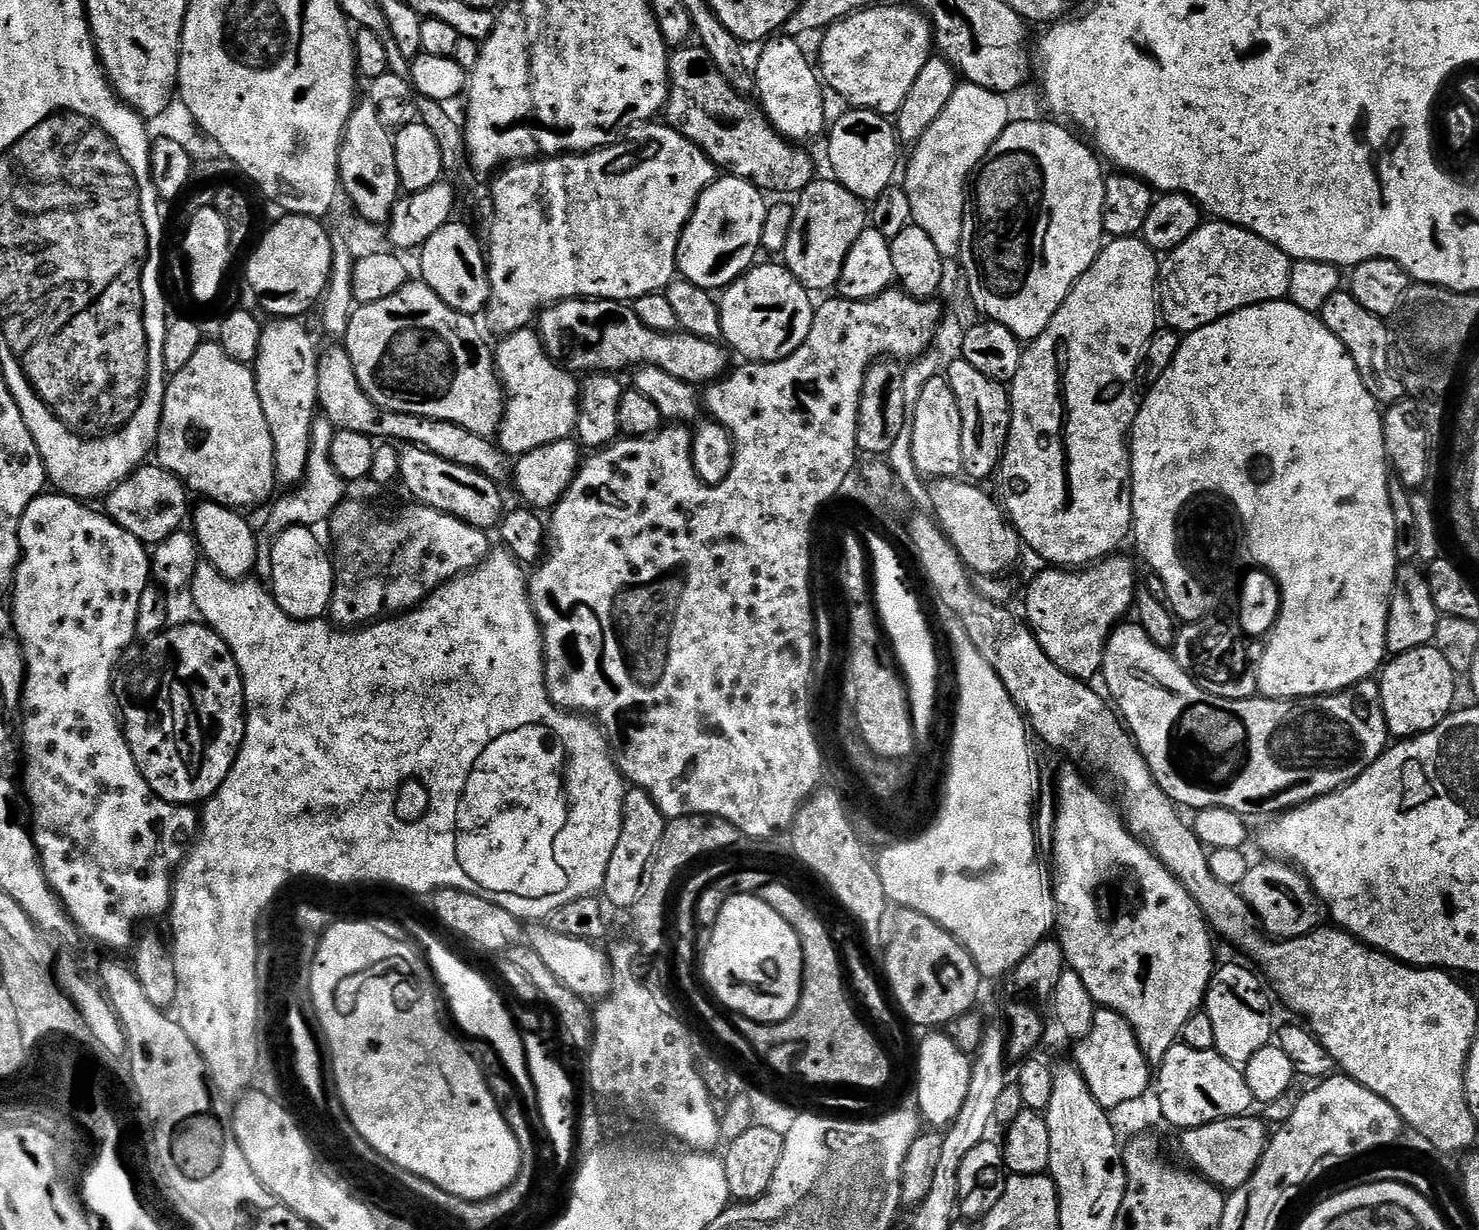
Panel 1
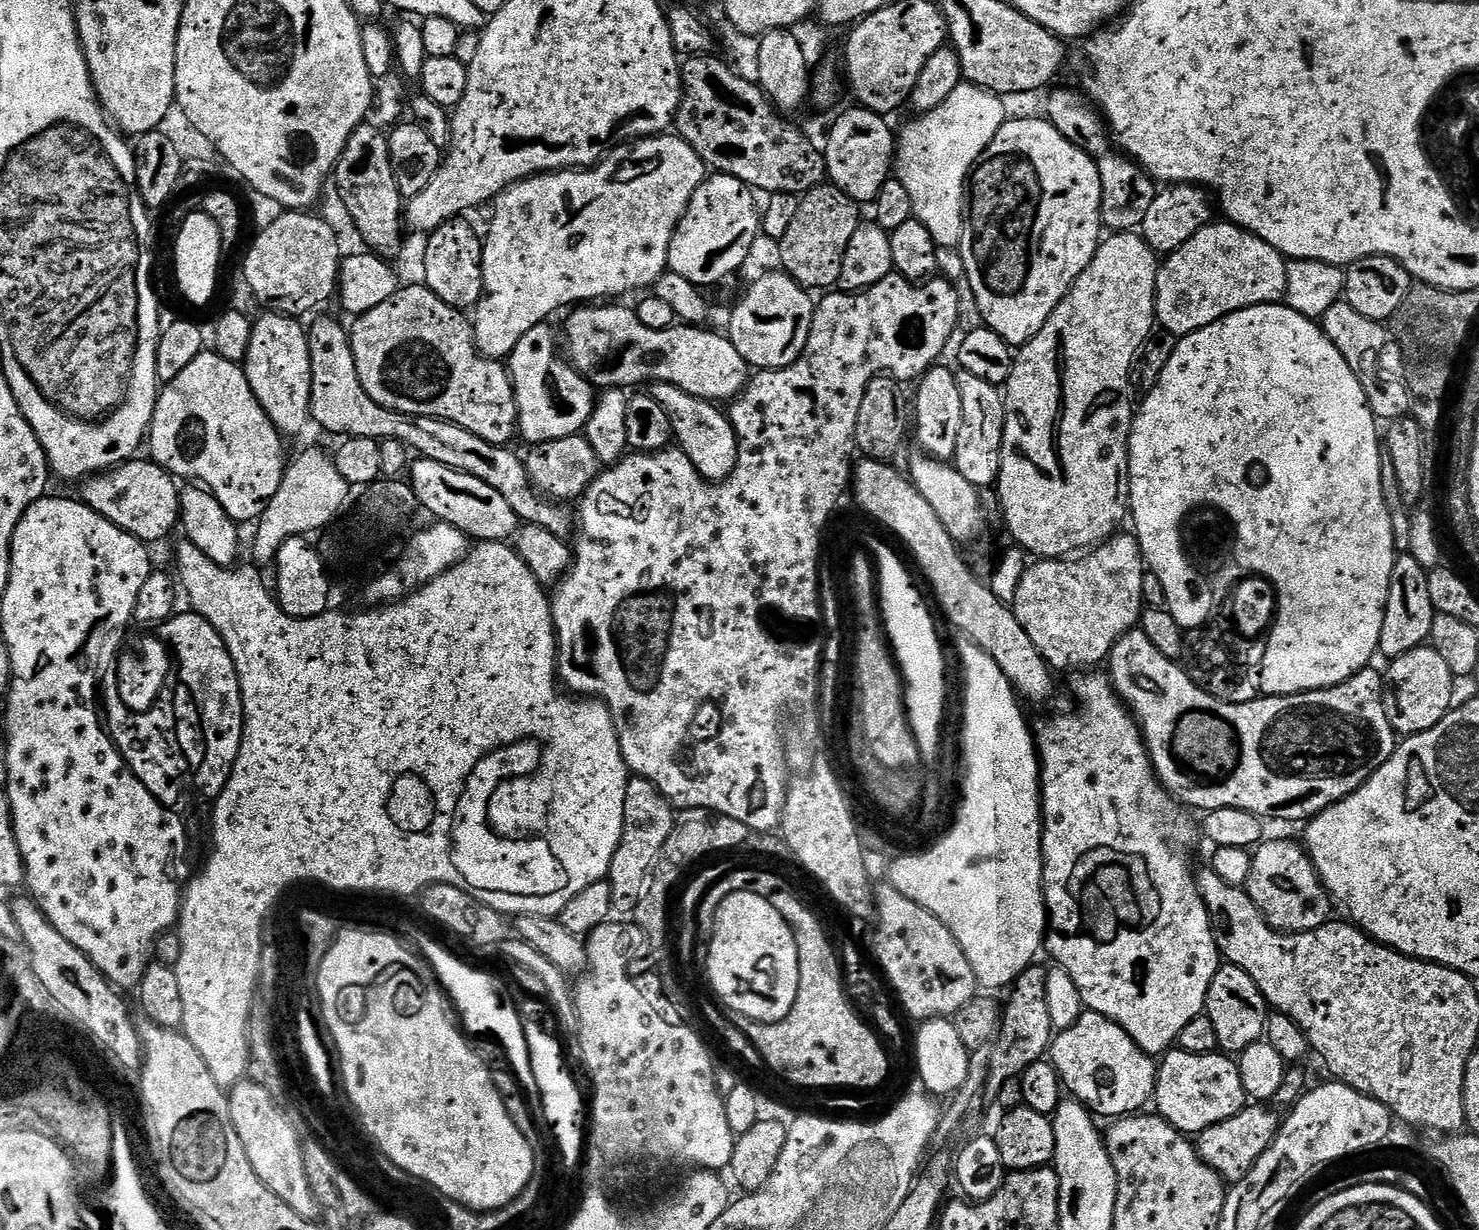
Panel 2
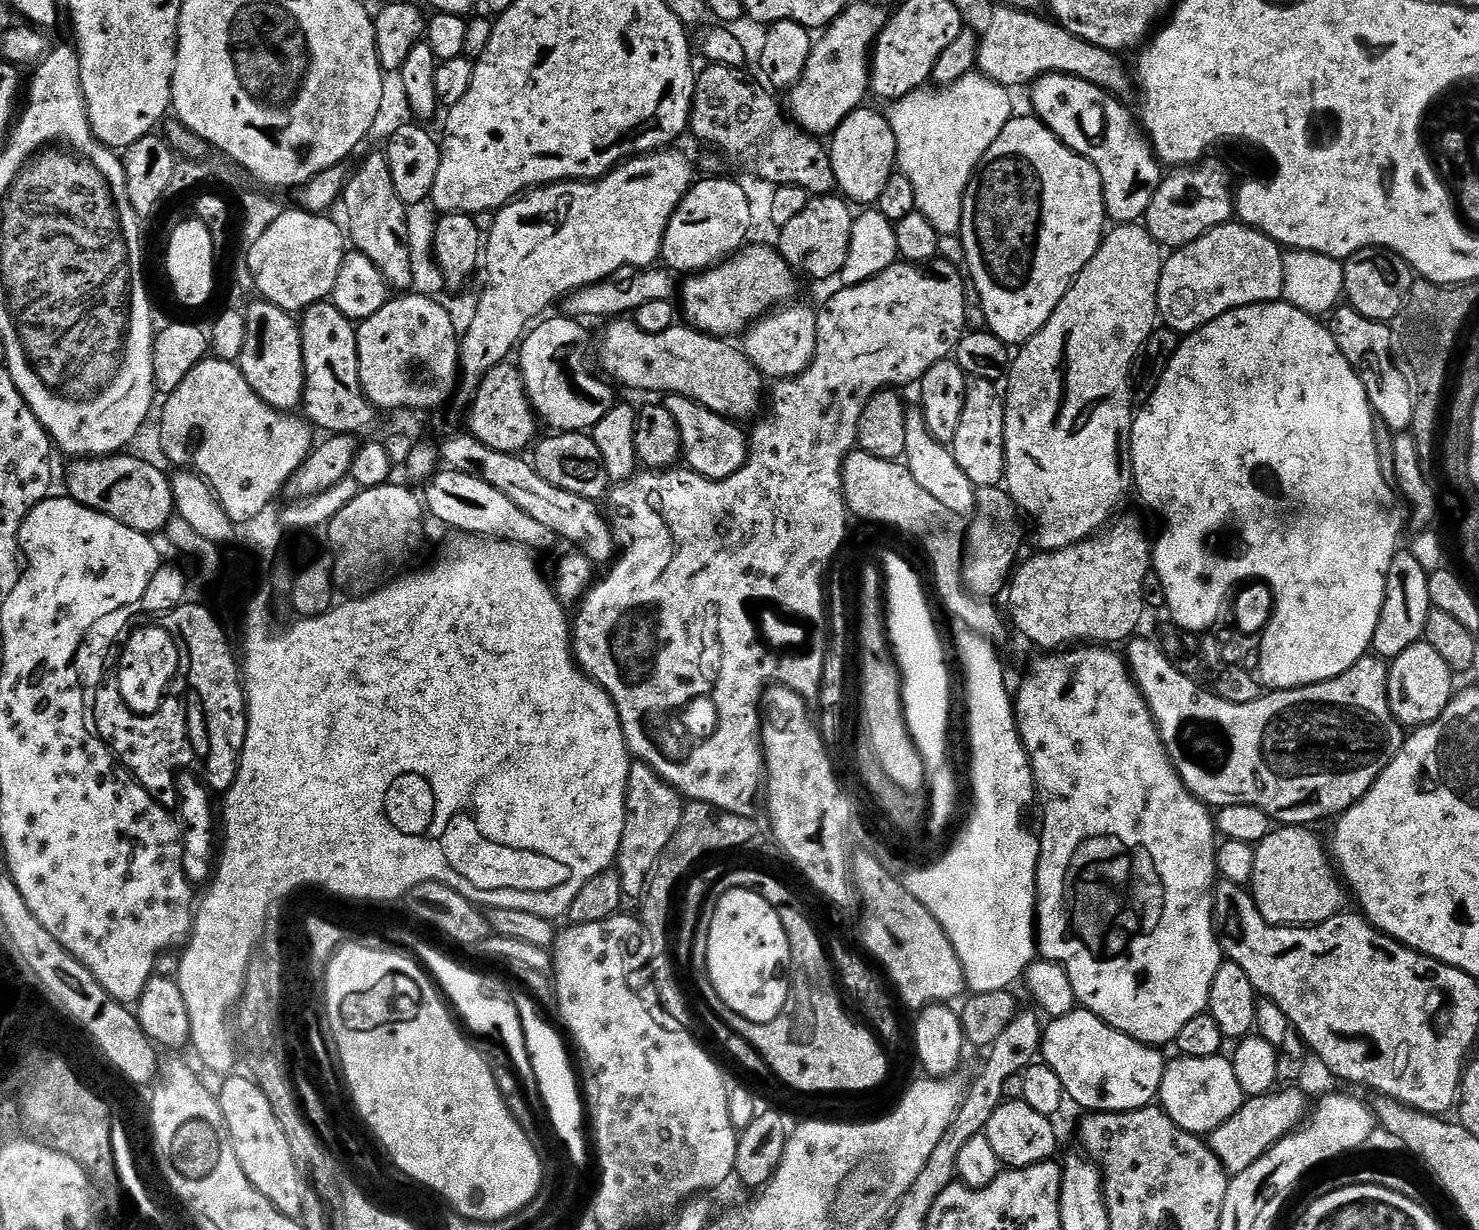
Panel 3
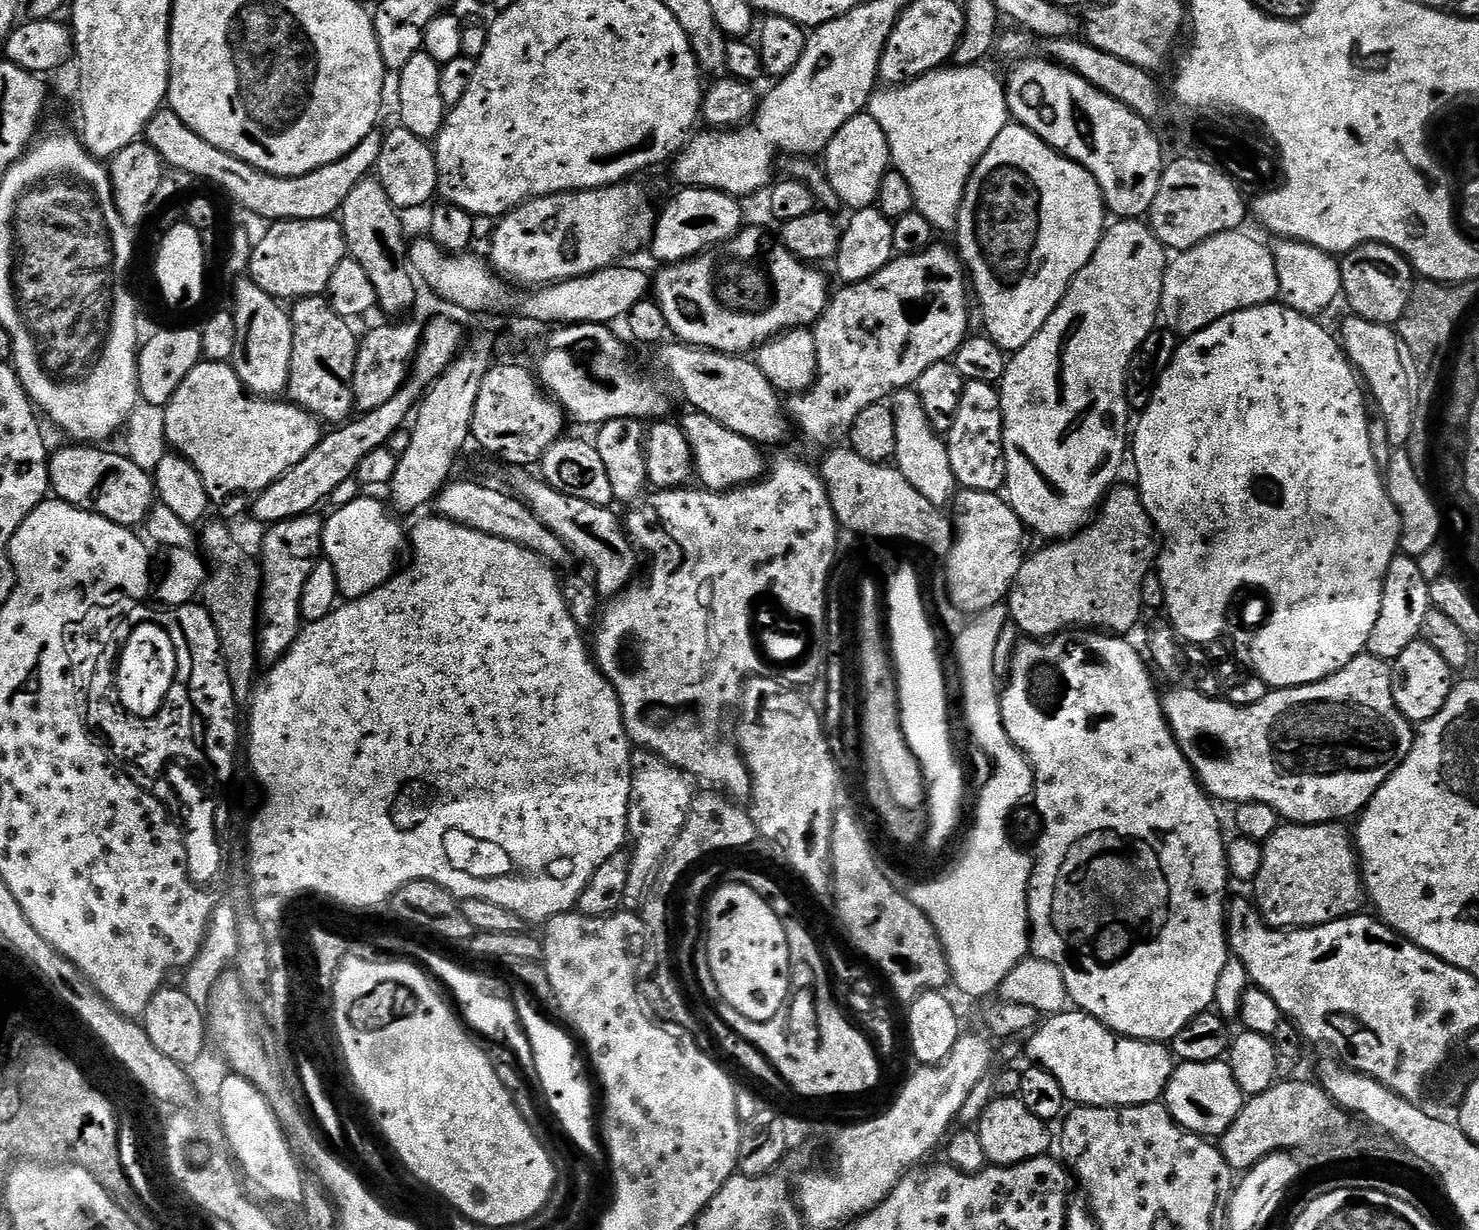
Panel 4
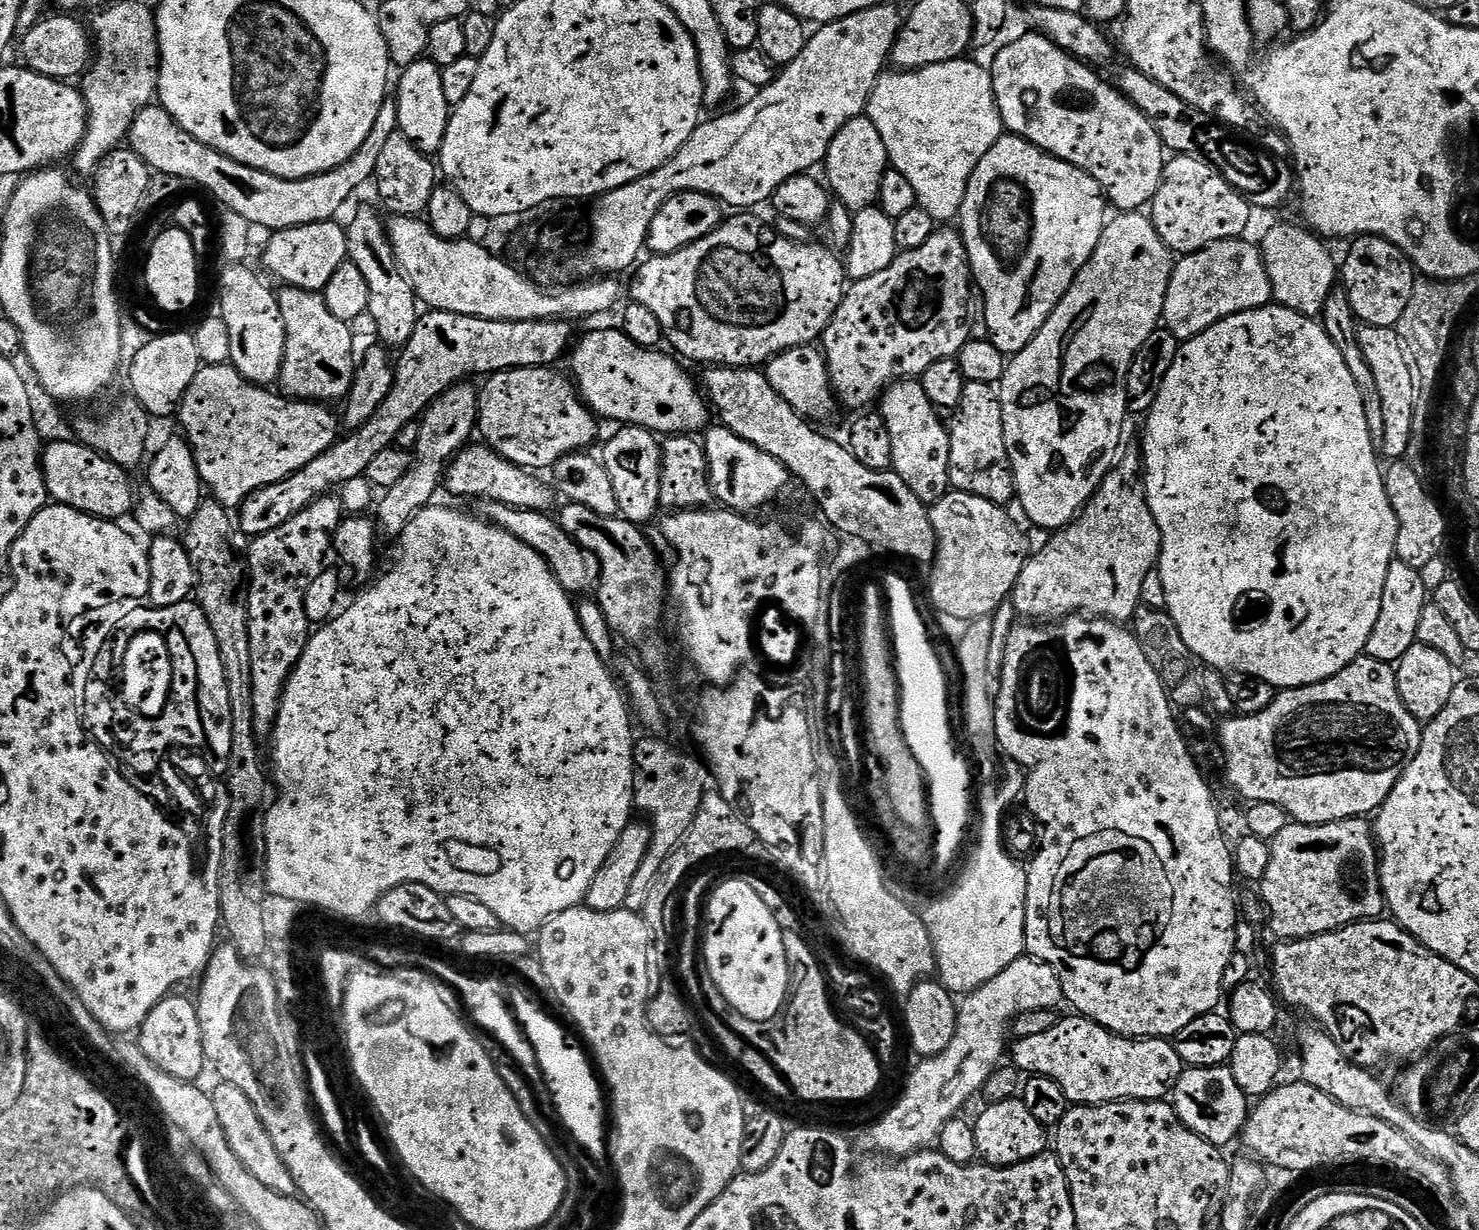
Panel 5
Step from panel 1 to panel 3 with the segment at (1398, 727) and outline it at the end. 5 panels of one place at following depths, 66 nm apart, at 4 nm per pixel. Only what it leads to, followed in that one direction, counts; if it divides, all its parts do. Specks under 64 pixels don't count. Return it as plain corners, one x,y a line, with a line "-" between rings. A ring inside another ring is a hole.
1421,642
1402,650
1388,669
1388,701
1394,718
1408,730
1433,724
1453,698
1452,680
1454,673
1434,646

